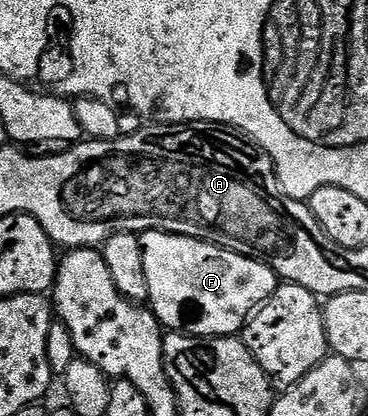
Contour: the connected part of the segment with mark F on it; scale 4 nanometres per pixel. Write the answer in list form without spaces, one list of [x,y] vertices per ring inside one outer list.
[[[146,231],[140,235],[140,244],[142,261],[146,261],[146,281],[150,284],[150,310],[160,320],[161,328],[172,333],[194,335],[202,339],[239,336],[256,308],[262,306],[278,286],[276,272],[265,263],[227,251],[225,247],[216,247],[213,243],[204,243],[200,239],[172,235],[169,231]]]

